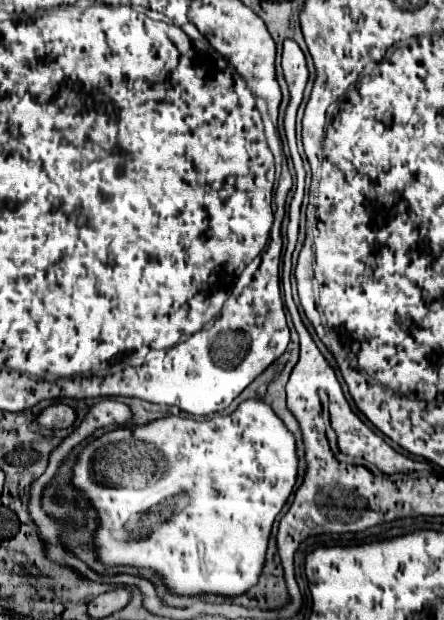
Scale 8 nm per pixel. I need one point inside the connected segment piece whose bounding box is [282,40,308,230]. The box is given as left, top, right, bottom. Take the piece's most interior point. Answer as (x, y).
(293, 60)

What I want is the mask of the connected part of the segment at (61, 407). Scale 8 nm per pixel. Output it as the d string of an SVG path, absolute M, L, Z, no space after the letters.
M54 404L48 406L42 414L40 414L40 424L48 426L52 430L64 430L64 428L72 428L76 422L76 410L68 404Z

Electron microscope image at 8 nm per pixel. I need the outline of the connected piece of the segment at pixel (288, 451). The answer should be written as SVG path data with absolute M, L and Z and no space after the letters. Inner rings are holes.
M246 400L246 402L242 402L242 404L240 404L240 406L238 406L238 408L236 408L236 410L234 410L234 412L232 412L232 414L228 414L228 416L216 416L216 418L208 418L208 420L192 420L192 418L180 418L180 416L168 416L168 418L160 418L160 420L154 420L154 422L150 422L150 424L146 424L146 426L134 426L134 428L118 428L118 430L114 430L114 432L110 432L110 434L104 434L104 436L102 436L102 438L98 438L98 440L94 440L94 442L90 442L90 444L88 444L88 446L86 446L86 448L84 448L84 452L82 452L82 454L80 454L80 460L78 460L78 464L76 464L76 468L74 468L74 486L76 486L76 490L74 490L74 492L72 492L72 498L76 498L76 496L78 496L78 498L88 498L88 500L90 500L90 504L92 504L92 506L94 506L94 508L98 508L98 512L100 512L100 528L98 528L98 532L96 532L96 538L94 538L94 542L96 542L96 544L98 544L98 554L100 554L100 556L102 556L102 562L104 562L104 564L110 564L110 566L136 566L136 568L150 568L150 570L154 570L154 572L156 572L156 574L158 574L158 578L160 578L160 580L162 580L162 582L164 582L164 584L168 584L168 586L170 586L170 588L172 588L172 592L176 592L176 594L204 594L204 592L214 592L214 594L228 594L228 596L234 596L234 594L244 594L244 592L246 592L246 590L250 590L250 588L252 588L252 586L254 586L254 584L256 584L256 582L258 582L258 574L260 574L260 570L262 570L262 564L264 564L264 556L266 556L266 546L268 546L268 536L270 536L270 530L272 530L272 524L274 524L274 518L276 518L276 516L278 516L278 512L280 512L280 510L282 510L282 506L284 506L284 502L286 502L286 498L288 498L288 496L290 496L290 492L292 492L292 488L294 488L294 482L296 482L296 468L298 468L298 460L296 460L296 454L294 454L294 436L292 436L292 434L290 434L290 432L288 432L288 430L286 430L286 426L284 426L284 424L280 424L280 418L276 418L276 414L272 414L272 410L270 410L270 406L266 406L266 404L264 404L264 402L260 402L260 400ZM138 520L140 520L140 522L144 522L144 532L136 532L136 534L132 534L132 530L130 530L130 526L132 526L132 522L138 522Z

